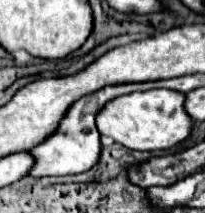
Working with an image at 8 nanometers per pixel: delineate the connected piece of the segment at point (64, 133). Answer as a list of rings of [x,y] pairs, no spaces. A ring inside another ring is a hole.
[[[125,84],[123,86],[107,86],[91,96],[85,96],[77,100],[65,118],[61,120],[57,132],[47,138],[43,144],[35,146],[31,152],[35,156],[35,168],[31,170],[31,176],[67,176],[67,174],[81,174],[91,170],[99,158],[101,158],[101,134],[95,126],[97,112],[105,106],[105,102],[115,100],[117,96],[125,96]]]

